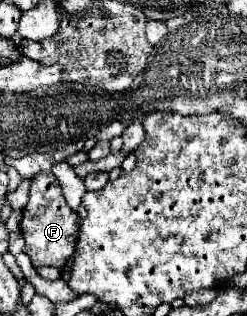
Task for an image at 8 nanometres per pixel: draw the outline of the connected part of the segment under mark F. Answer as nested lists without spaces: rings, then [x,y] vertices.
[[[37,174],[31,180],[31,192],[29,192],[29,202],[23,212],[23,222],[21,222],[21,232],[25,238],[25,254],[31,258],[33,266],[55,266],[63,268],[67,260],[75,252],[77,244],[77,230],[79,230],[79,216],[73,212],[63,194],[57,178],[53,174]]]

